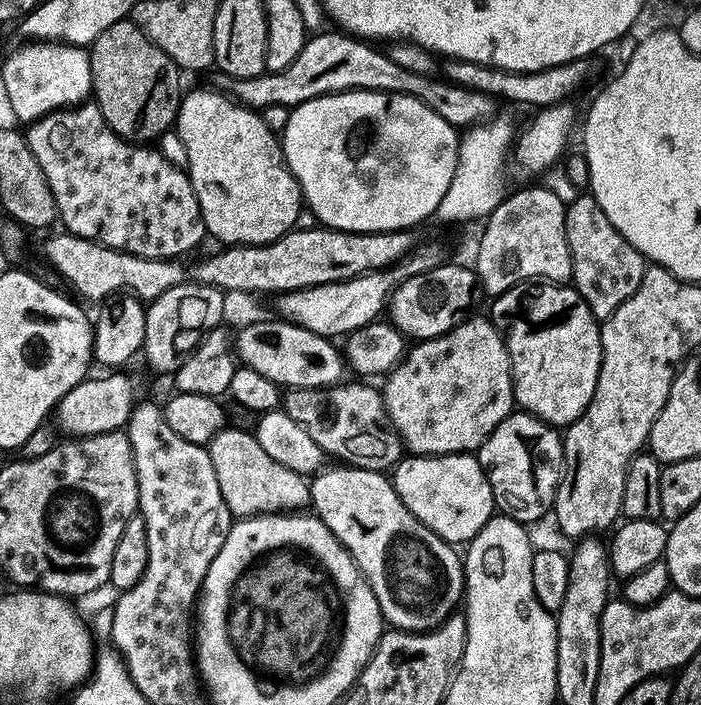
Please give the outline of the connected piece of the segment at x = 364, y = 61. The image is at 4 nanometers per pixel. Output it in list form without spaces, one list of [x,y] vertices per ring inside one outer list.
[[[325,31],[323,34],[316,34],[309,39],[307,46],[298,54],[298,58],[291,66],[281,72],[268,72],[265,75],[253,80],[233,80],[231,76],[223,74],[217,75],[215,87],[219,91],[228,94],[237,104],[244,105],[245,108],[253,110],[265,110],[264,108],[285,108],[291,110],[300,104],[320,100],[324,96],[341,96],[343,92],[388,92],[391,96],[413,96],[418,98],[426,106],[437,112],[447,124],[451,124],[457,130],[470,130],[481,124],[488,124],[491,120],[497,119],[498,100],[495,96],[487,96],[481,92],[471,92],[465,88],[457,88],[454,84],[449,84],[447,79],[433,78],[414,74],[410,70],[402,70],[398,62],[394,62],[387,51],[379,52],[379,47],[365,42],[359,38],[353,38],[343,31]]]

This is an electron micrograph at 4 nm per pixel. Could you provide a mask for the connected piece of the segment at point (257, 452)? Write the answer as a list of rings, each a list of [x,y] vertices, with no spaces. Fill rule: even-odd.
[[[225,427],[210,445],[214,470],[218,474],[218,486],[222,486],[222,498],[236,518],[255,518],[273,514],[296,514],[312,503],[312,486],[305,477],[294,470],[274,462],[266,450],[256,441],[251,431]]]

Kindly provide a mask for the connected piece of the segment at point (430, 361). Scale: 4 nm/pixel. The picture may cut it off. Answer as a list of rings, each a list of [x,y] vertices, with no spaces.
[[[470,318],[465,324],[460,324],[454,331],[445,336],[440,336],[437,340],[426,340],[415,345],[416,348],[405,355],[403,361],[392,373],[387,377],[388,385],[382,388],[384,404],[388,408],[388,416],[392,420],[392,425],[396,428],[404,442],[405,449],[413,457],[422,456],[462,456],[465,454],[479,453],[480,448],[488,441],[490,434],[494,434],[494,430],[498,430],[498,426],[502,426],[502,422],[506,422],[506,418],[513,415],[514,409],[517,407],[516,402],[516,383],[512,381],[512,359],[508,353],[508,341],[502,335],[495,323],[491,319],[476,320]]]

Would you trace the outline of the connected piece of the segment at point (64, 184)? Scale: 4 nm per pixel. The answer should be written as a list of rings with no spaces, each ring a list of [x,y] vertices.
[[[85,102],[74,108],[66,108],[62,112],[51,112],[49,116],[43,116],[31,125],[26,132],[30,150],[34,152],[34,158],[38,158],[38,166],[42,166],[42,174],[46,174],[46,182],[50,182],[50,190],[54,190],[54,202],[58,213],[59,223],[65,224],[67,231],[73,236],[83,240],[92,240],[95,244],[101,244],[103,248],[112,248],[116,252],[127,252],[130,256],[141,256],[144,260],[180,260],[187,252],[192,252],[208,236],[208,227],[204,225],[202,206],[196,197],[196,191],[192,185],[192,177],[183,167],[175,168],[160,152],[155,152],[152,146],[137,146],[129,144],[122,139],[115,130],[108,125],[104,115],[100,113],[100,107],[95,102]]]

